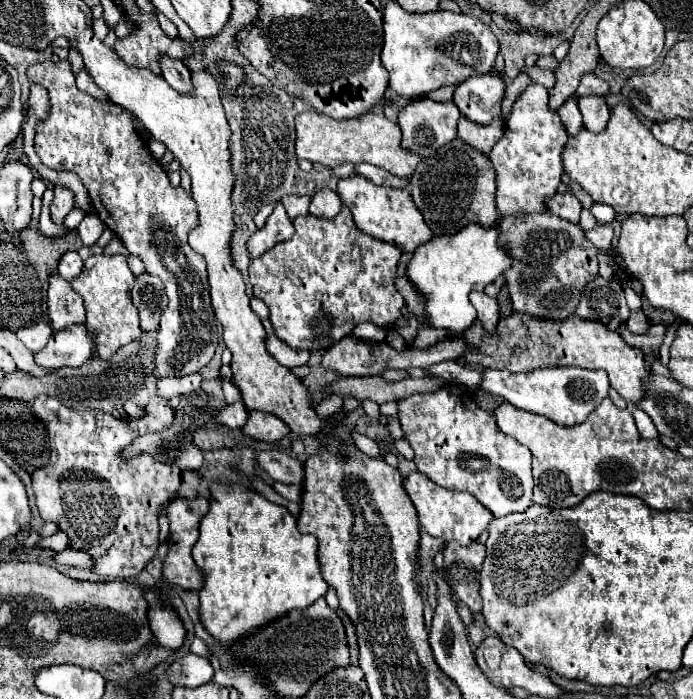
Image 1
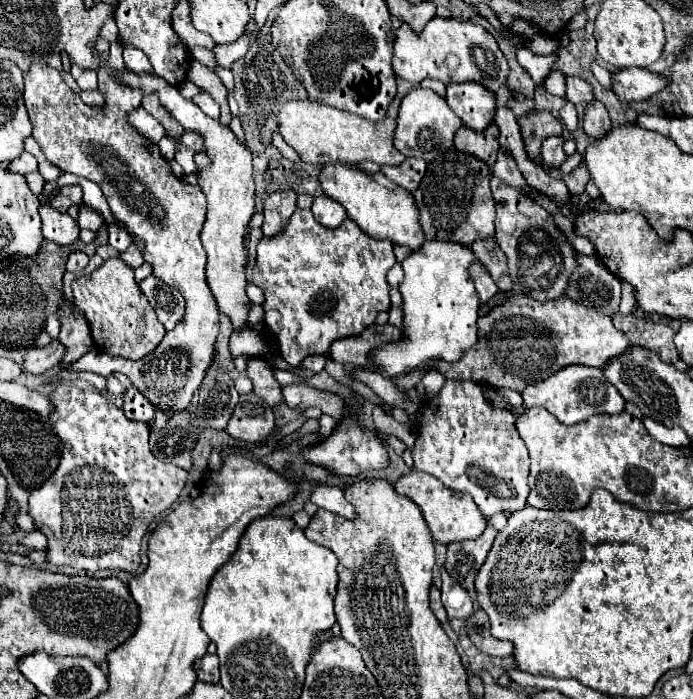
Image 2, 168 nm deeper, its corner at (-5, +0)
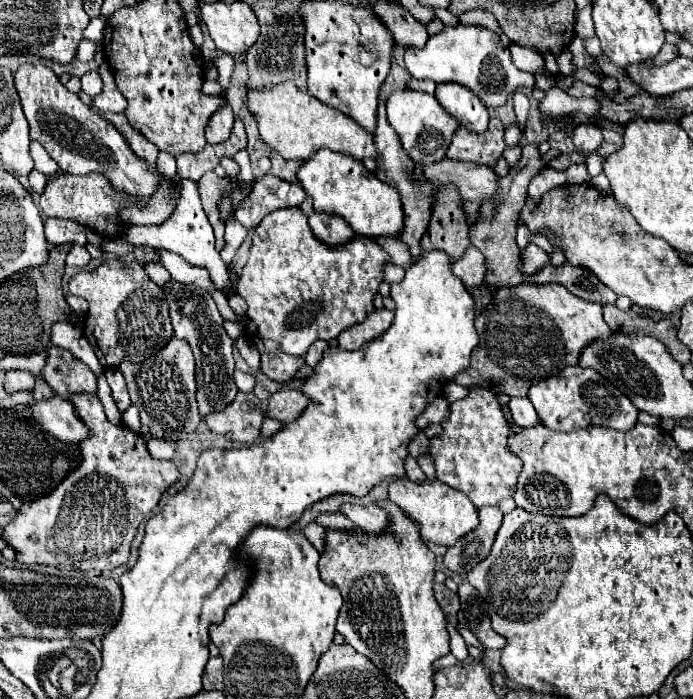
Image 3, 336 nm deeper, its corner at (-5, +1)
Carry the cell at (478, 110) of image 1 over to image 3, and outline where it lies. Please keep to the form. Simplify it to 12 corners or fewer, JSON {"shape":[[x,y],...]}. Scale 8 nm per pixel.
{"shape":[[437,84],[443,110],[473,132],[485,130],[487,108],[459,84]]}

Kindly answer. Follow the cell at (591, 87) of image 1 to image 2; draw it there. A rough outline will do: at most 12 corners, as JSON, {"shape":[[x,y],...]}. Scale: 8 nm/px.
{"shape":[[647,69],[611,77],[619,101],[643,101],[661,91],[665,77]]}

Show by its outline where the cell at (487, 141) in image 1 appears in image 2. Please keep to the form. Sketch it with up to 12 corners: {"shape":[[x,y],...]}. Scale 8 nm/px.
{"shape":[[465,125],[455,133],[455,147],[493,165],[499,153],[499,127],[483,131]]}

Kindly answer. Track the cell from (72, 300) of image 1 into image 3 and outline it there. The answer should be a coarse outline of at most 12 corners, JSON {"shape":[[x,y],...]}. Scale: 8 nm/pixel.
{"shape":[[51,345],[41,370],[63,400],[97,394],[95,374]]}

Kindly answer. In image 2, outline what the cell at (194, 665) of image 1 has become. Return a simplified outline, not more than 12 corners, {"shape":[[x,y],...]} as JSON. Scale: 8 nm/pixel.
{"shape":[[203,655],[193,665],[197,679],[219,683],[217,655]]}

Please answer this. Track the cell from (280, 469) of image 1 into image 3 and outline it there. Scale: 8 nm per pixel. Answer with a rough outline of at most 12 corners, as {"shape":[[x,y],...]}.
{"shape":[[345,504],[341,514],[371,536],[389,532],[389,516],[377,506]]}

